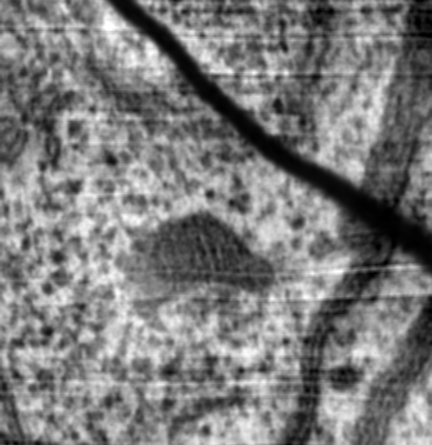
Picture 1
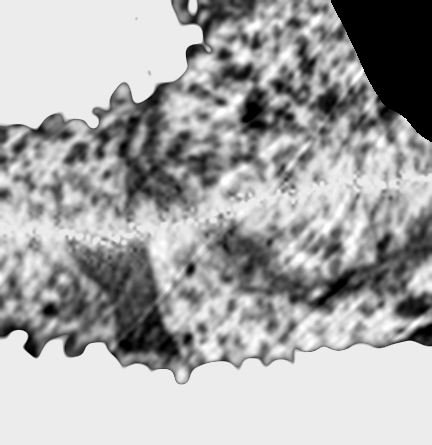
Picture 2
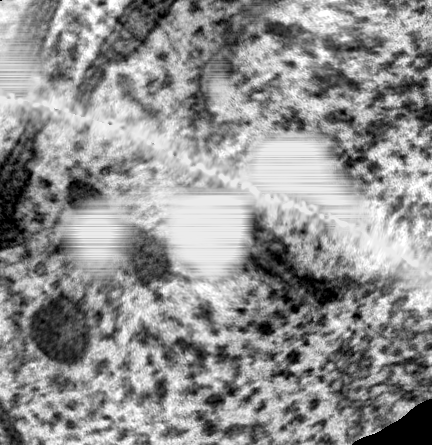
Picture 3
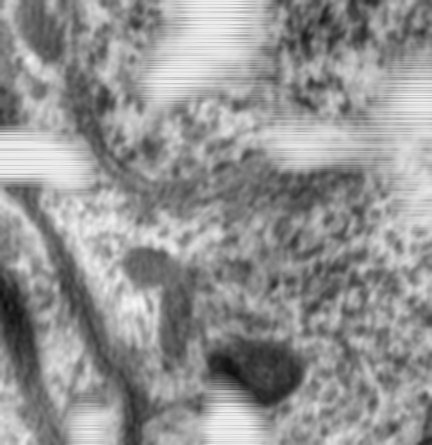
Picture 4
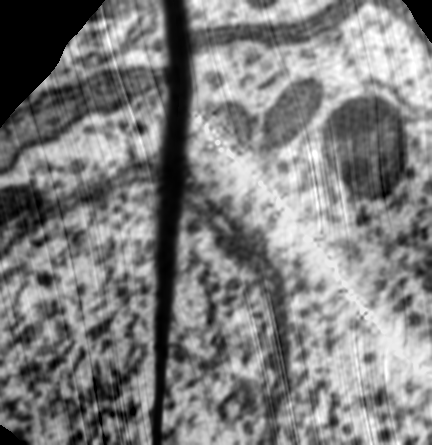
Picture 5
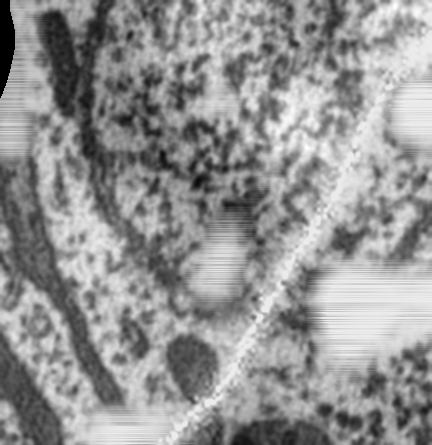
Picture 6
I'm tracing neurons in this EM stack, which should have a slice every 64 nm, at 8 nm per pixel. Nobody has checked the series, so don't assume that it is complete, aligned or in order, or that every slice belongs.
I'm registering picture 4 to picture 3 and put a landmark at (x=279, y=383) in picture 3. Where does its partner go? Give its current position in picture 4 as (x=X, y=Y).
(x=412, y=225)

